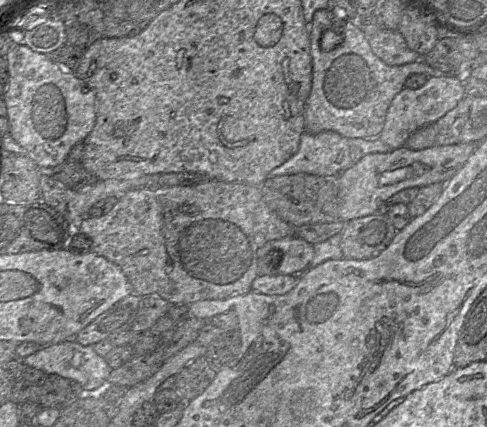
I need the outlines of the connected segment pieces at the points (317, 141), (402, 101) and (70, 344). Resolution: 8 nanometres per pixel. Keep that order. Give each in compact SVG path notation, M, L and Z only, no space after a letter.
M330 130L318 134L304 132L298 151L273 169L269 178L298 173L340 175L352 165L348 138Z
M429 76L426 83L417 89L404 87L392 100L378 138L393 149L403 147L412 133L424 126L433 125L455 108L465 95L464 85L456 76Z
M67 339L63 342L42 346L37 352L26 356L24 363L44 371L47 375L57 374L77 381L84 389L84 394L99 394L106 385L113 370L105 361L104 357L98 355L92 345L83 346L75 339Z

